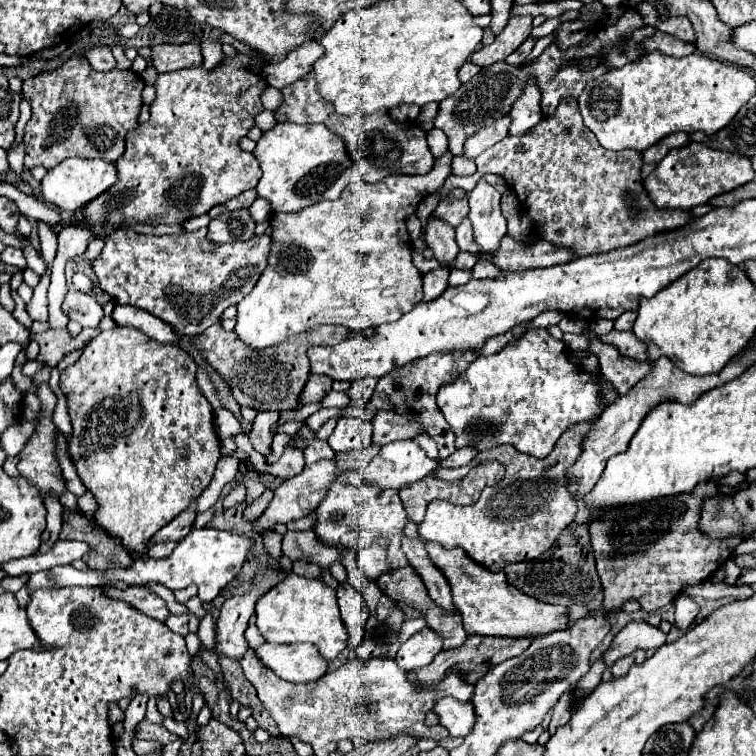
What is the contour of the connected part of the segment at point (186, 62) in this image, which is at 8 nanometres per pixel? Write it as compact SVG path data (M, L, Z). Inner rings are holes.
M190 42L190 44L152 46L152 66L158 72L172 72L200 64L202 64L202 52L198 44Z

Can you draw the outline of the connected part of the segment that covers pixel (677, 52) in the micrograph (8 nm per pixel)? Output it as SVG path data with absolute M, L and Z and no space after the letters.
M656 30L656 34L654 34L650 40L646 40L644 46L646 46L648 52L652 52L652 50L660 50L662 54L676 56L676 58L680 58L680 56L688 56L688 54L696 52L696 48L694 48L692 44L682 42L682 40L678 40L676 36L664 34L664 32L660 32L660 30Z

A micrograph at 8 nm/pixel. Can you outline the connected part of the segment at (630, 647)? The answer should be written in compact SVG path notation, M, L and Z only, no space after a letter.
M642 620L630 622L616 634L610 648L602 654L602 660L604 660L606 668L612 668L612 664L616 660L620 660L622 656L632 654L638 648L640 650L656 650L664 642L666 642L666 634L660 632L658 628L654 628Z

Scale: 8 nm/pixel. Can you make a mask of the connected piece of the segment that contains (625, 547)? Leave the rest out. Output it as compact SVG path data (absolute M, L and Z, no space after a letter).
M700 482L694 486L692 492L674 494L674 496L662 496L648 502L636 502L636 504L622 504L612 506L604 510L592 512L590 520L590 538L592 538L592 550L598 564L598 576L604 588L604 608L618 612L620 606L628 600L638 600L642 604L642 610L656 612L678 596L678 592L688 584L700 584L710 578L712 572L722 568L734 548L742 542L742 538L726 538L726 540L712 540L698 528L698 512L702 506L702 498L718 494L714 482Z

